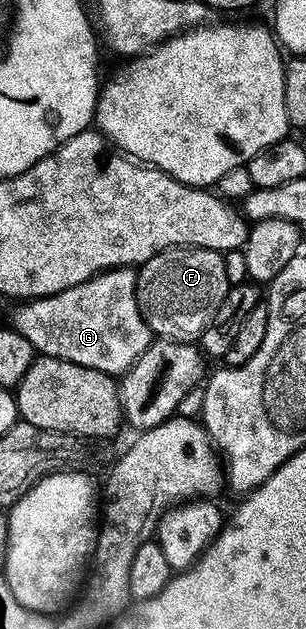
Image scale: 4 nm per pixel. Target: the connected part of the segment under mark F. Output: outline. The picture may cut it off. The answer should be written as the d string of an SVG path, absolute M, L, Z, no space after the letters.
M188 244L183 248L164 246L143 259L138 297L165 335L196 336L209 329L218 300L222 300L230 285L228 258L229 255L216 246Z

